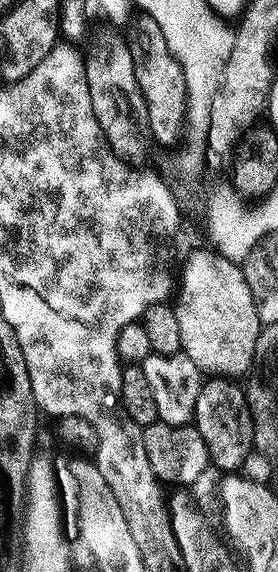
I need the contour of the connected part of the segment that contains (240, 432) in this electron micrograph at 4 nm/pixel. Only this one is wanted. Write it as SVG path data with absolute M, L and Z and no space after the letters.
M212 375L201 384L198 391L198 403L196 404L196 416L194 424L198 435L202 435L202 443L206 443L209 462L216 465L224 475L232 475L248 461L248 456L253 456L254 446L252 444L252 416L248 410L248 400L244 397L244 390L235 380L229 379L223 375Z

